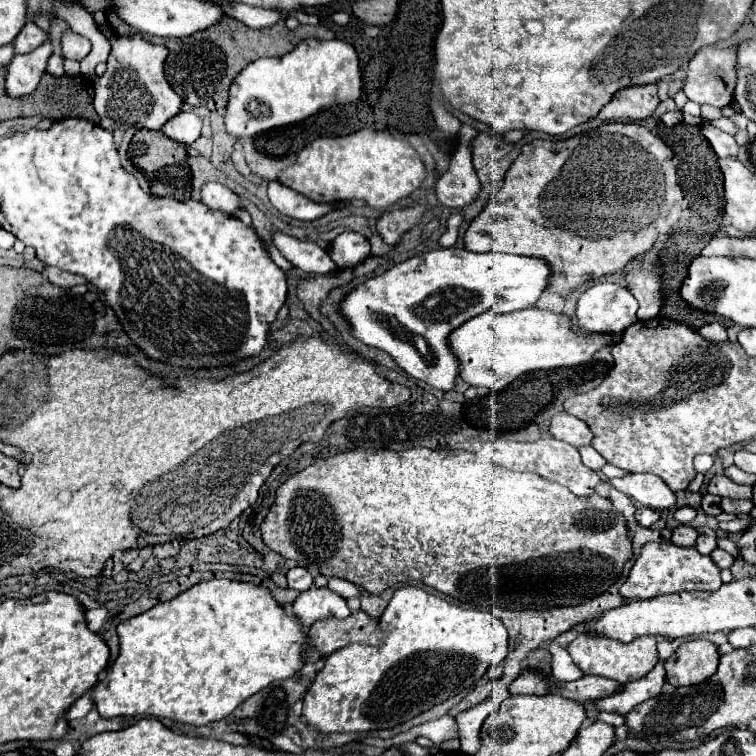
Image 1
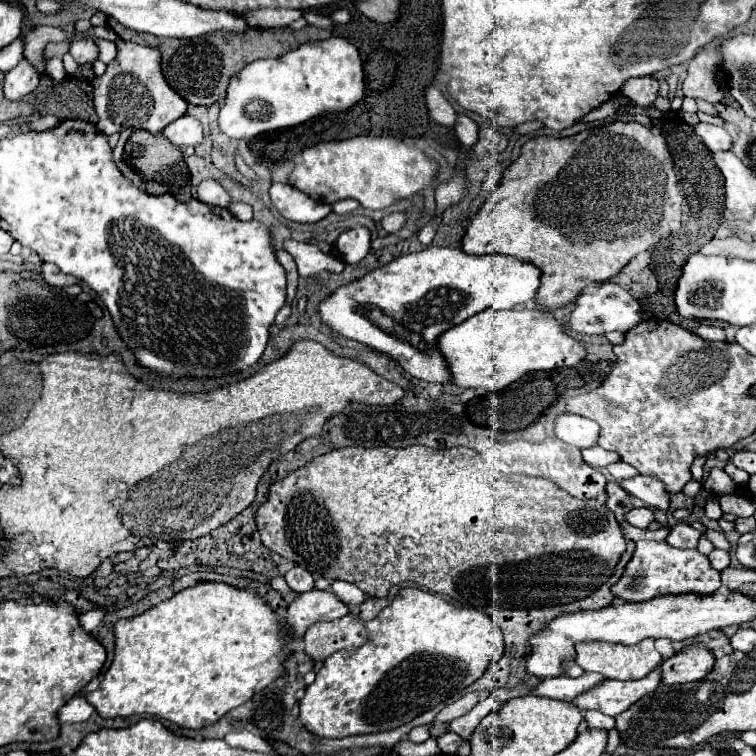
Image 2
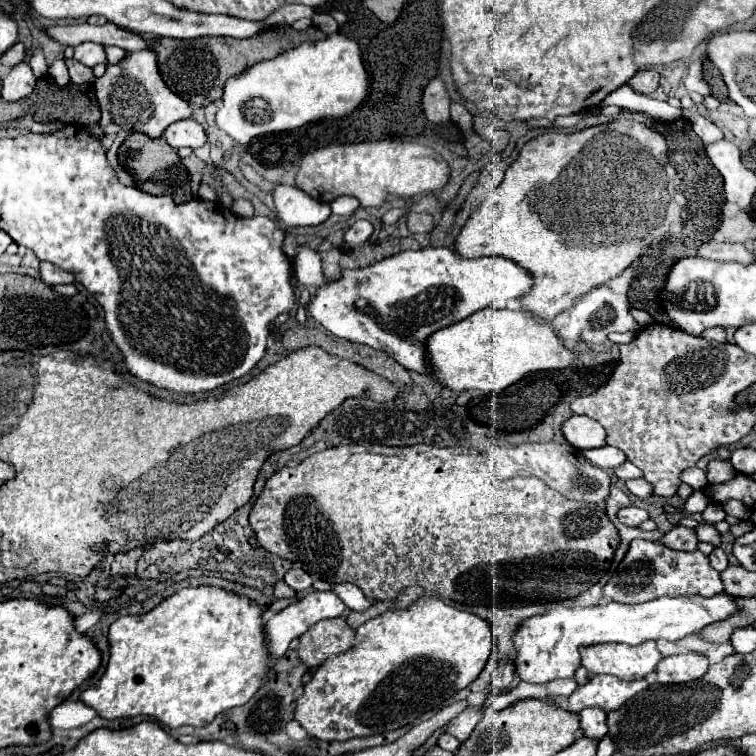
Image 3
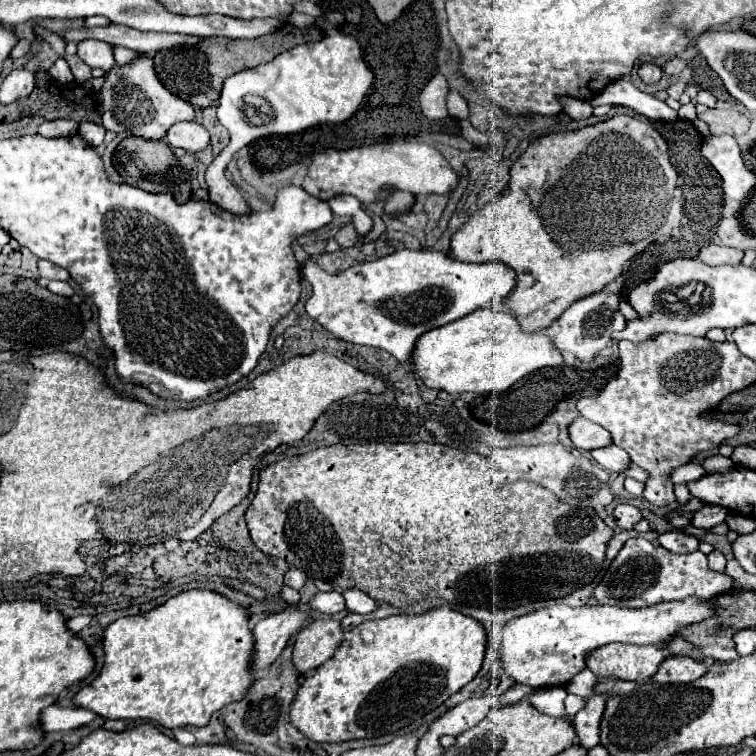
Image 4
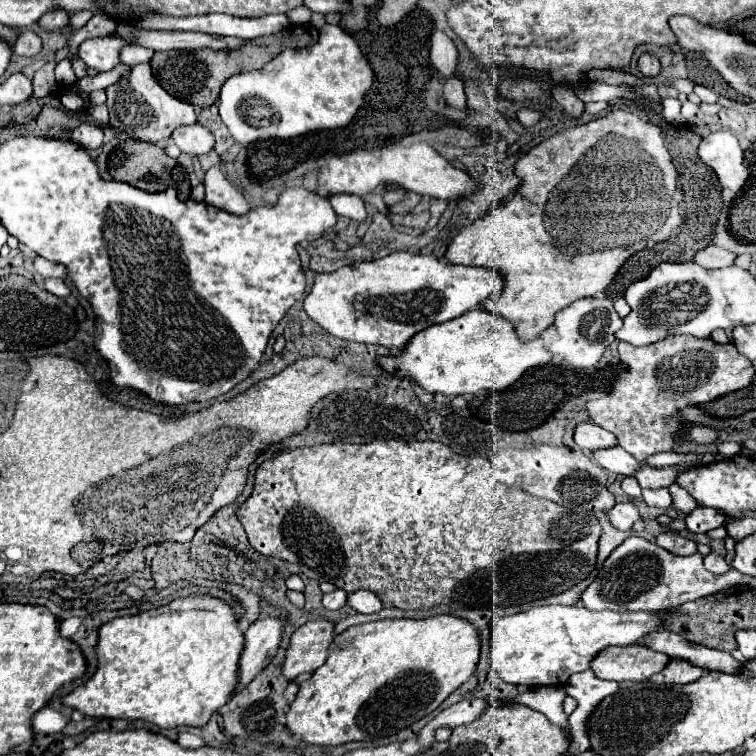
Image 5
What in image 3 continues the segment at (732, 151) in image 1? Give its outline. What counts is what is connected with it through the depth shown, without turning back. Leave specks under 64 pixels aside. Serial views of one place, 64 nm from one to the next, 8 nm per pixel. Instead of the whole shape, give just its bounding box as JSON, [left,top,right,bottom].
[692,116,724,146]

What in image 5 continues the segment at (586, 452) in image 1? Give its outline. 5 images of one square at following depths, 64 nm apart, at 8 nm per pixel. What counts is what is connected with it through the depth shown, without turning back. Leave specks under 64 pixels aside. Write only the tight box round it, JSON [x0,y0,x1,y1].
[594,446,642,476]

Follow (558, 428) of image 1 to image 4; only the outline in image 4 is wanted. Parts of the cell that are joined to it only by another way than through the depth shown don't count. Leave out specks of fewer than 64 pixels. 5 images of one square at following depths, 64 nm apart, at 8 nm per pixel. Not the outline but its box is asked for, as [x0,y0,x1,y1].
[568,418,612,450]

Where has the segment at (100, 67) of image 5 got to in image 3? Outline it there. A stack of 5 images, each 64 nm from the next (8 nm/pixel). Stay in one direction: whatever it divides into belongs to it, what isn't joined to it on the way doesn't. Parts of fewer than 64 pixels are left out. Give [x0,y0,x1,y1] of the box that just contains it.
[74,42,104,66]

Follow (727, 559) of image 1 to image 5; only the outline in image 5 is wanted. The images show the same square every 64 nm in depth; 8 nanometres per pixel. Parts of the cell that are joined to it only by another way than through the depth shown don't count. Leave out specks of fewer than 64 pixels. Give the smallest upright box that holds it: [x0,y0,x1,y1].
[704,552,730,574]

